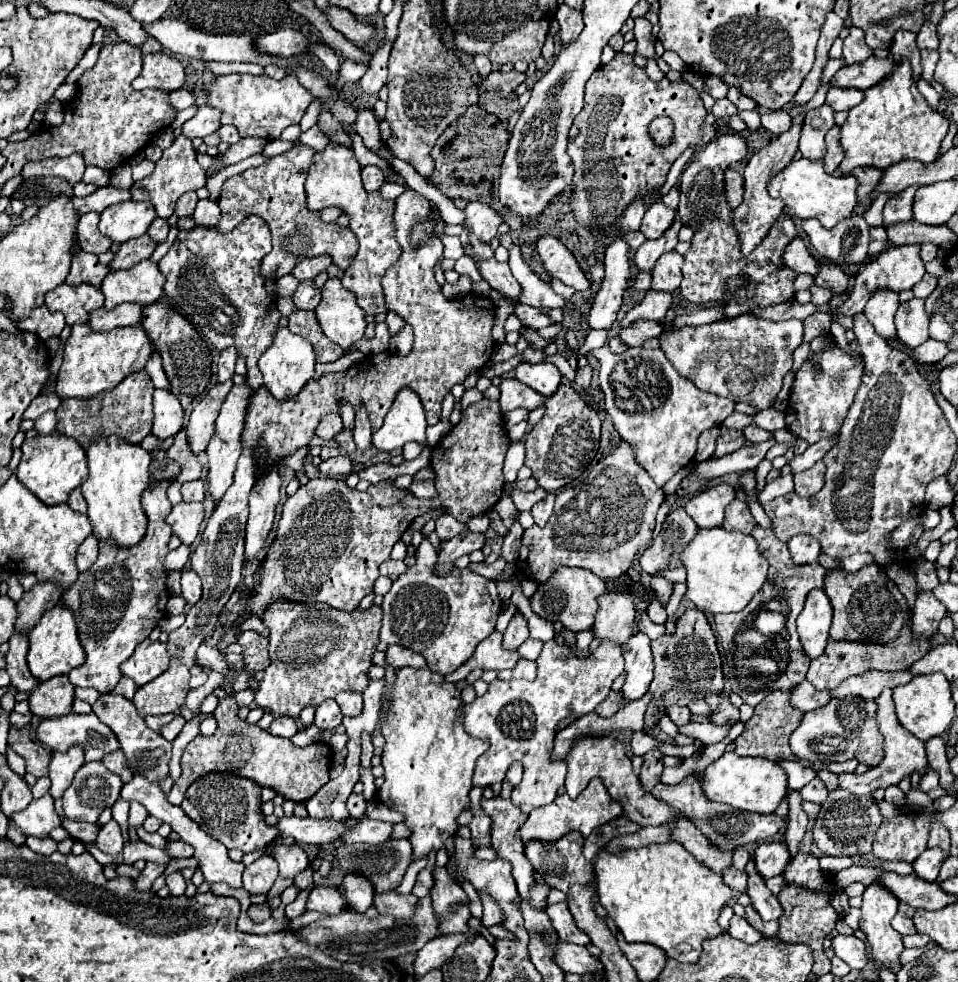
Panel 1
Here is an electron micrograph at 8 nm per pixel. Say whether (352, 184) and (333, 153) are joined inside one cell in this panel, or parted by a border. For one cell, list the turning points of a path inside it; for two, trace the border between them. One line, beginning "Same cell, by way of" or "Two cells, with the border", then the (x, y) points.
Same cell, by way of (341, 168)

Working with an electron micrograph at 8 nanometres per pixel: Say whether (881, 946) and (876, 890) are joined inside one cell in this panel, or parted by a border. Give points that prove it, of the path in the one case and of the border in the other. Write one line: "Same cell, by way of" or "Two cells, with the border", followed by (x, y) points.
Same cell, by way of (879, 944)

